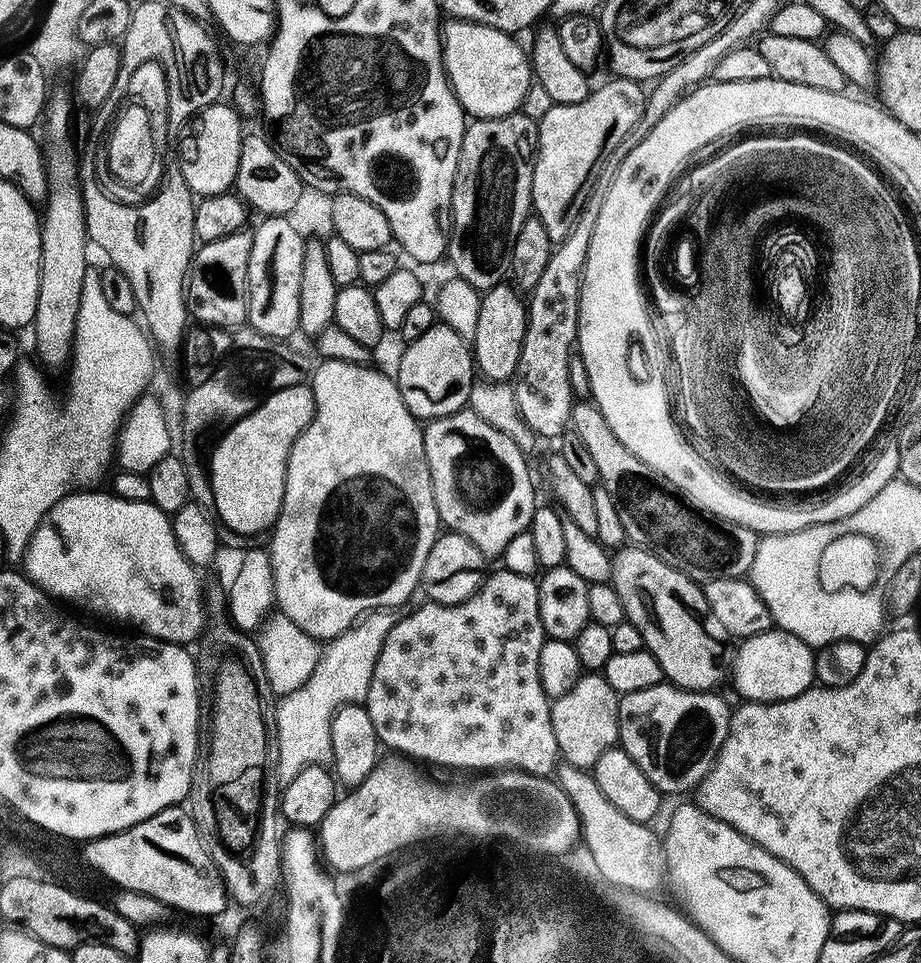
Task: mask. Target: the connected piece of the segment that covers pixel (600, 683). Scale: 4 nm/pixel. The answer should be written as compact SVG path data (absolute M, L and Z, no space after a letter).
M584 674L568 694L552 705L552 725L558 738L558 752L575 768L595 769L598 758L620 744L619 692L600 674Z

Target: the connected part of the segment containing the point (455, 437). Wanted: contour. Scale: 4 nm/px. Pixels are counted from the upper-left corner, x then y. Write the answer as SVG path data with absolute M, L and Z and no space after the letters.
M471 410L431 421L424 428L424 445L441 525L470 538L484 556L503 557L510 542L531 529L538 507L524 448Z

